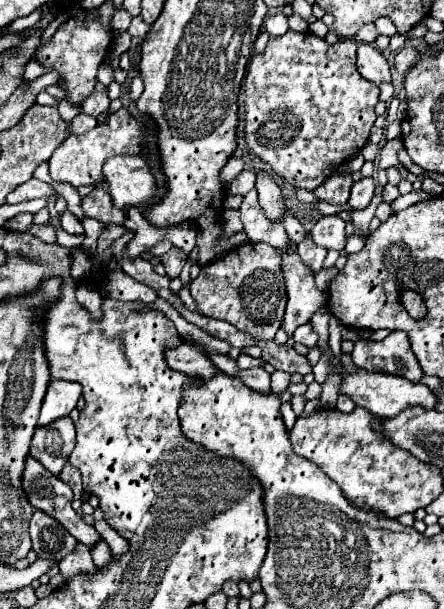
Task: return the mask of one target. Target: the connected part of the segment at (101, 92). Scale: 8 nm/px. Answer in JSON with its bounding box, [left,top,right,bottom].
[82,82,110,118]

